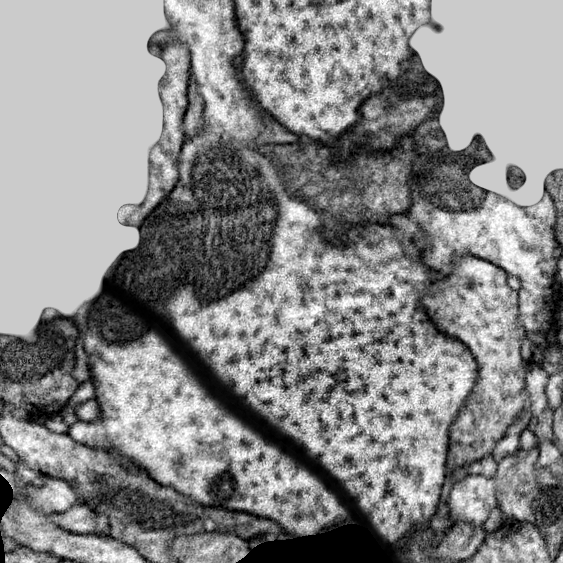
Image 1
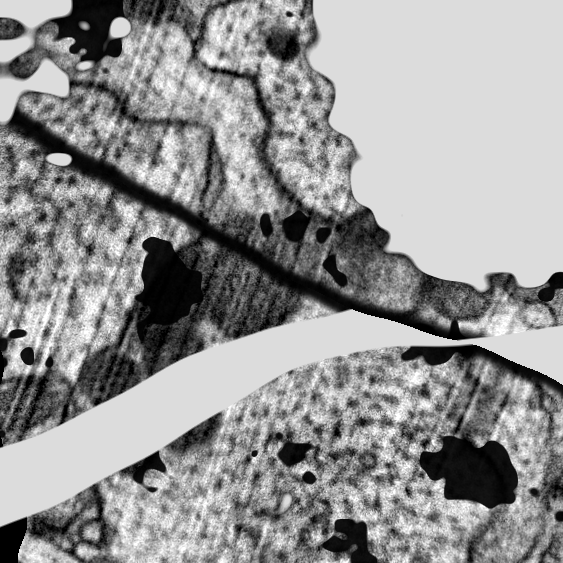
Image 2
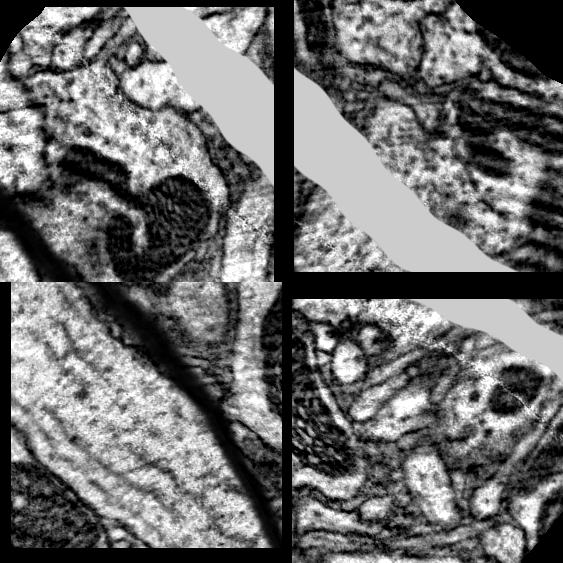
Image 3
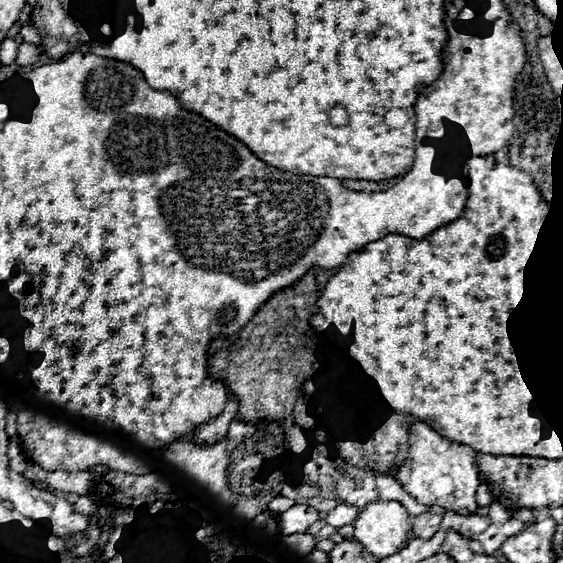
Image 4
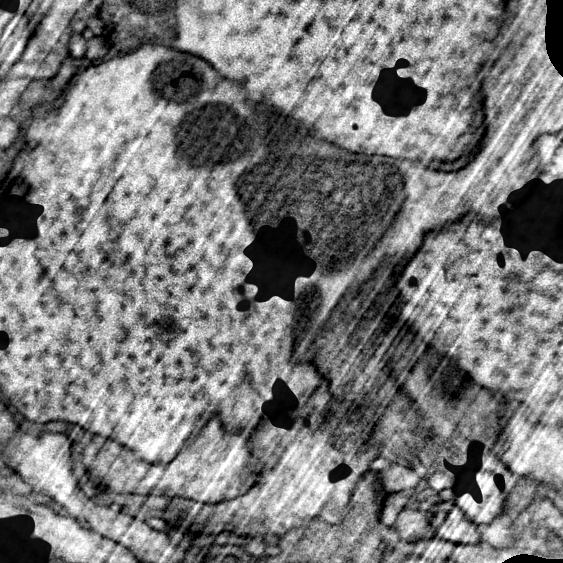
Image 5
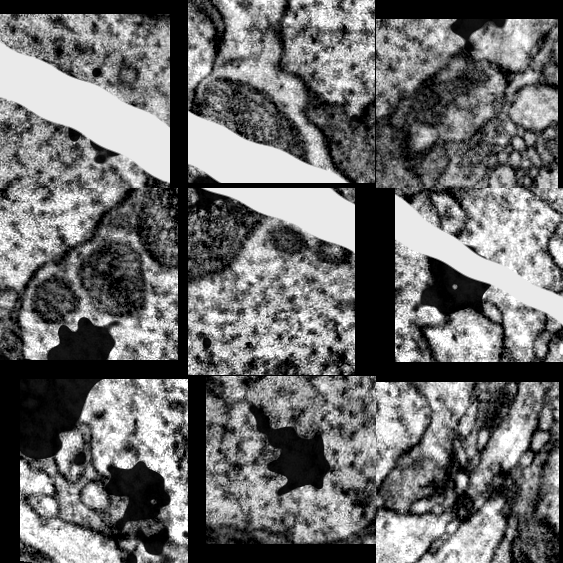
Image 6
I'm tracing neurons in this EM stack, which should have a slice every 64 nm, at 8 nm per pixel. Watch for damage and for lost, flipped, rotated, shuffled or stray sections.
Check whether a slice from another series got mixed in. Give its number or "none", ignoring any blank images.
3

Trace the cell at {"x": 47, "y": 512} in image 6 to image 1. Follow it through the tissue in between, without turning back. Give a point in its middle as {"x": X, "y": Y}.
{"x": 77, "y": 519}

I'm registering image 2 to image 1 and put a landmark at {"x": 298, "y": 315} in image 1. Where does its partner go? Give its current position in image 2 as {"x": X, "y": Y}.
{"x": 332, "y": 395}

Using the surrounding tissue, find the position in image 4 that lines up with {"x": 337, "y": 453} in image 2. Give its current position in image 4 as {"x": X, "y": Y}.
{"x": 84, "y": 309}

